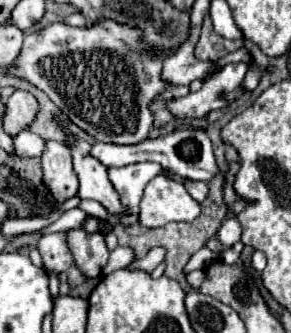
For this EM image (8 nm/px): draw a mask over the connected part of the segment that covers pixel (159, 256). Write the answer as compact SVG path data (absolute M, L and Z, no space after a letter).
M153 248L143 260L133 260L127 268L129 270L147 270L147 272L151 272L157 264L161 264L163 258L165 258L165 250L163 248Z

